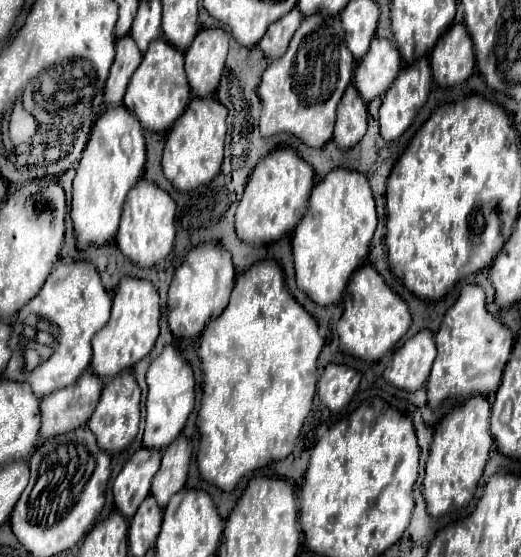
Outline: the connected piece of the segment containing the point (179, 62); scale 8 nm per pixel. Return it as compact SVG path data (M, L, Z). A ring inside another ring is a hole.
M164 40L152 42L152 50L142 58L140 70L132 76L128 84L128 94L124 96L124 106L134 114L144 130L150 132L168 132L174 122L184 114L190 102L190 90L184 74L184 54L172 50Z

